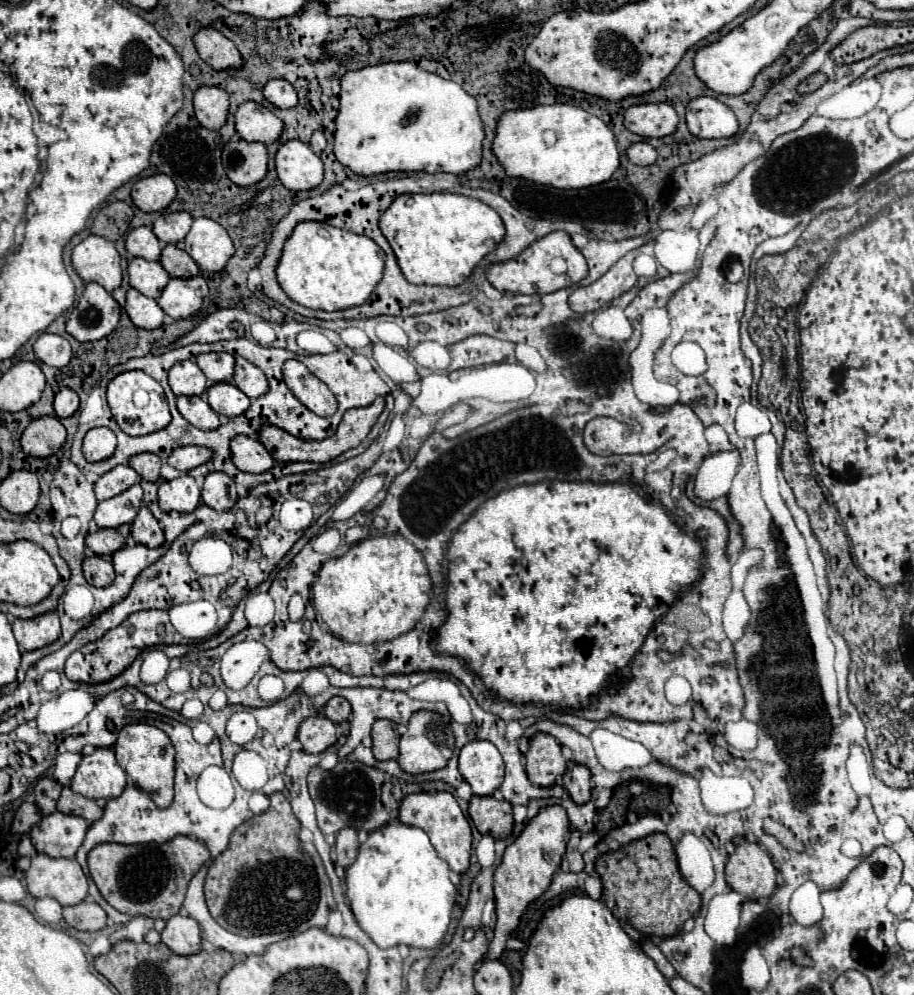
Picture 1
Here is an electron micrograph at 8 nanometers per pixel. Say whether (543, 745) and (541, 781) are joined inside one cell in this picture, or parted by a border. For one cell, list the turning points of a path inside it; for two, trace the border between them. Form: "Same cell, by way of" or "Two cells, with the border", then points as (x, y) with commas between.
Same cell, by way of (533, 749), (537, 778)

